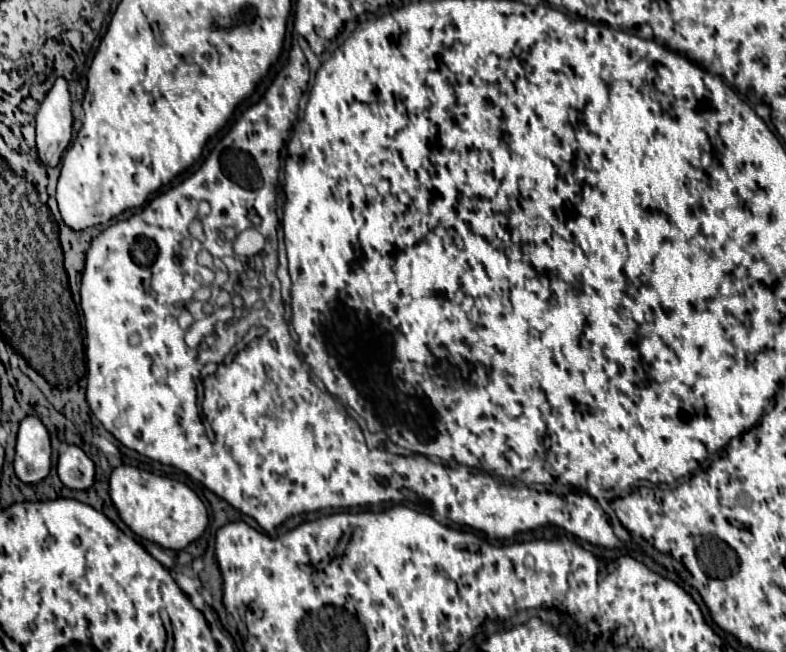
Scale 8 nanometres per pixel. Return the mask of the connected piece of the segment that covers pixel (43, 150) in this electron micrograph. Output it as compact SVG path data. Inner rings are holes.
M57 78L53 88L47 92L37 110L37 156L39 162L55 168L61 160L61 154L71 142L71 98L67 82Z

